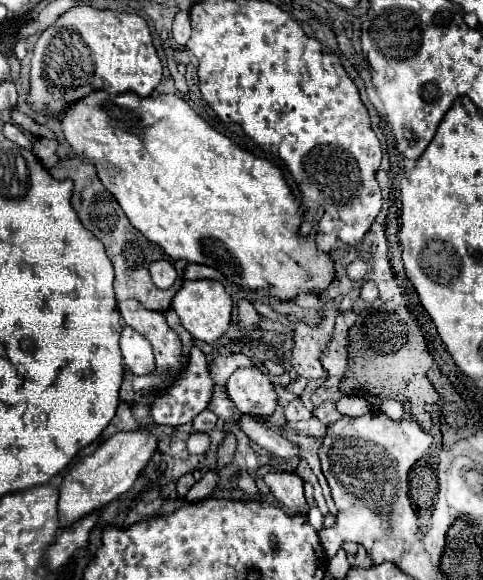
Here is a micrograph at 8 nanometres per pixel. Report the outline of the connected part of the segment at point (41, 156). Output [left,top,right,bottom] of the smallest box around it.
[32,138,58,170]

